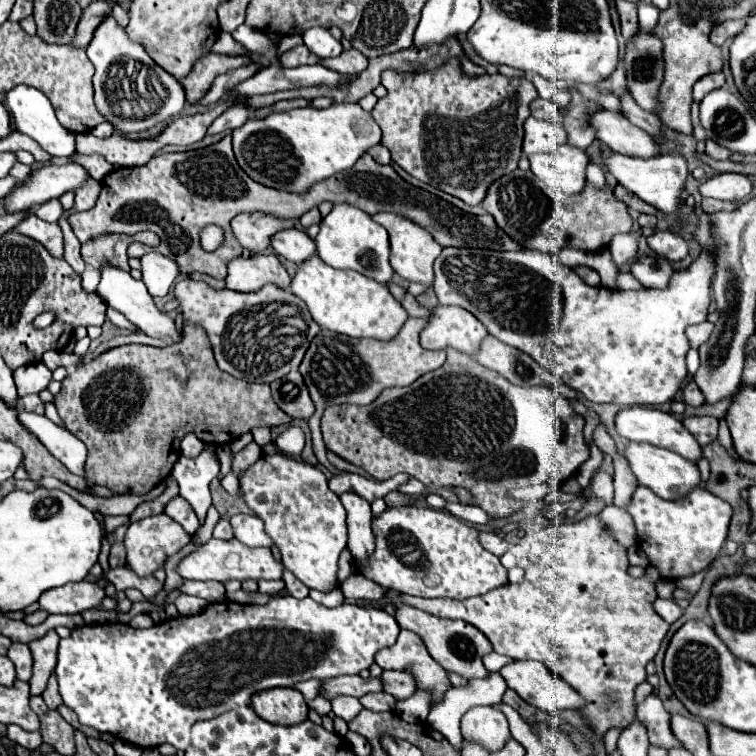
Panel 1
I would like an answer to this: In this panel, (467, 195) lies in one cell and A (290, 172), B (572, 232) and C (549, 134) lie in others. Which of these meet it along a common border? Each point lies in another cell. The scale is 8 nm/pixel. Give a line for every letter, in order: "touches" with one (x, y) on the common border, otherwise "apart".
A: touches (377, 125)
B: touches (495, 180)
C: touches (523, 135)

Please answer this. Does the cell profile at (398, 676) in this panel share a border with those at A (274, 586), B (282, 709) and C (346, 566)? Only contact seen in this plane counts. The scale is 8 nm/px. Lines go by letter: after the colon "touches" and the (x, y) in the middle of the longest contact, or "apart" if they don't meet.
A: apart
B: apart
C: apart

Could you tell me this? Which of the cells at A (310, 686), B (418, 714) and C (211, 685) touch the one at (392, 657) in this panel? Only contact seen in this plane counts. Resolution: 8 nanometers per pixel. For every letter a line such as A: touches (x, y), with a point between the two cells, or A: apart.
A: apart
B: touches (430, 690)
C: touches (387, 646)

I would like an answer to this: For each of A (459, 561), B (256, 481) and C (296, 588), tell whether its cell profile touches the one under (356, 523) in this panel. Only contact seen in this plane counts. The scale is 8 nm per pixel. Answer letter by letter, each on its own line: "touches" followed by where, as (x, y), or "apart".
A: touches (374, 541)
B: touches (345, 519)
C: apart

